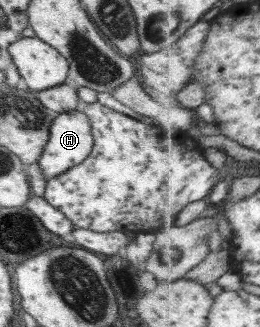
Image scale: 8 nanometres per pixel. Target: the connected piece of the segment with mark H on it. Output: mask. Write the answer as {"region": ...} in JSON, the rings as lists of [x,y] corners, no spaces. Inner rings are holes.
{"region":[[[80,108],[57,114],[50,123],[46,144],[36,162],[45,182],[82,162],[92,145],[90,123]]]}

